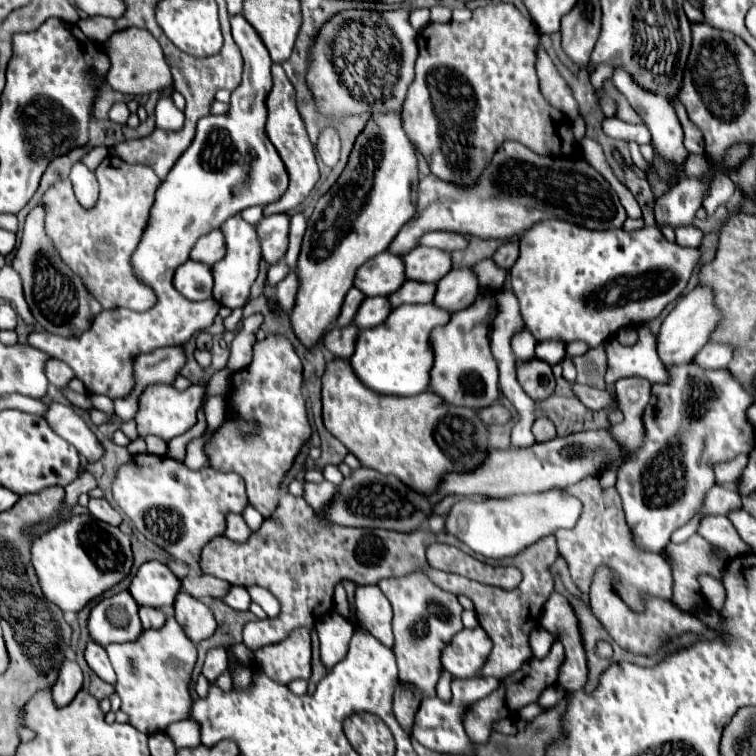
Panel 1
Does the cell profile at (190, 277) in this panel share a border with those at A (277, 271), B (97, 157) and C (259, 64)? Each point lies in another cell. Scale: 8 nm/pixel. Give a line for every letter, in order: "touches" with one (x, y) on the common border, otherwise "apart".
A: apart
B: apart
C: touches (177, 289)

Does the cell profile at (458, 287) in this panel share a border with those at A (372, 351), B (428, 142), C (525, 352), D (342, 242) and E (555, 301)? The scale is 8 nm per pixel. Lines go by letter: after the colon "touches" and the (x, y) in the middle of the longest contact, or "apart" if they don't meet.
A: touches (440, 309)
B: apart
C: apart
D: apart
E: apart

